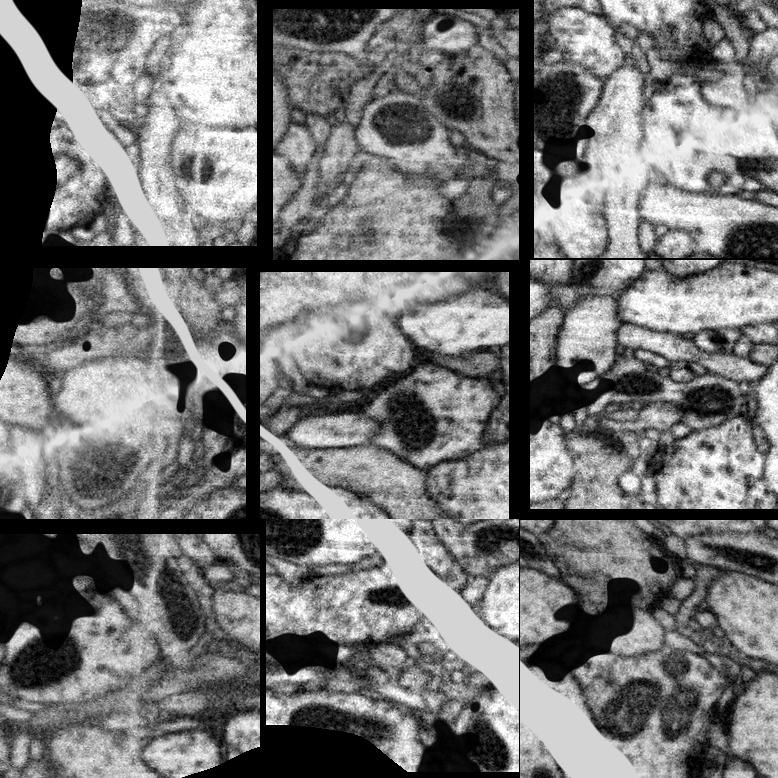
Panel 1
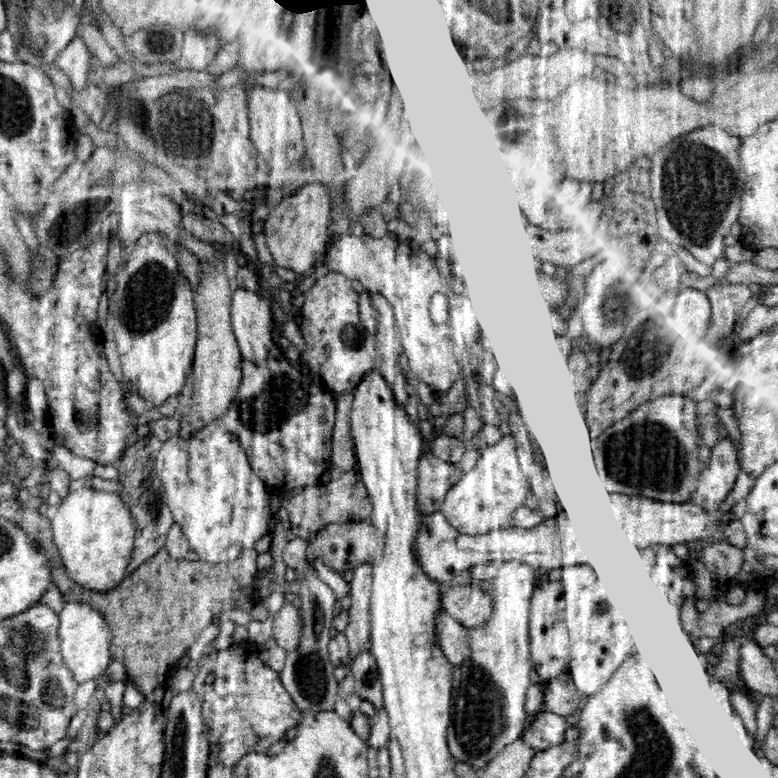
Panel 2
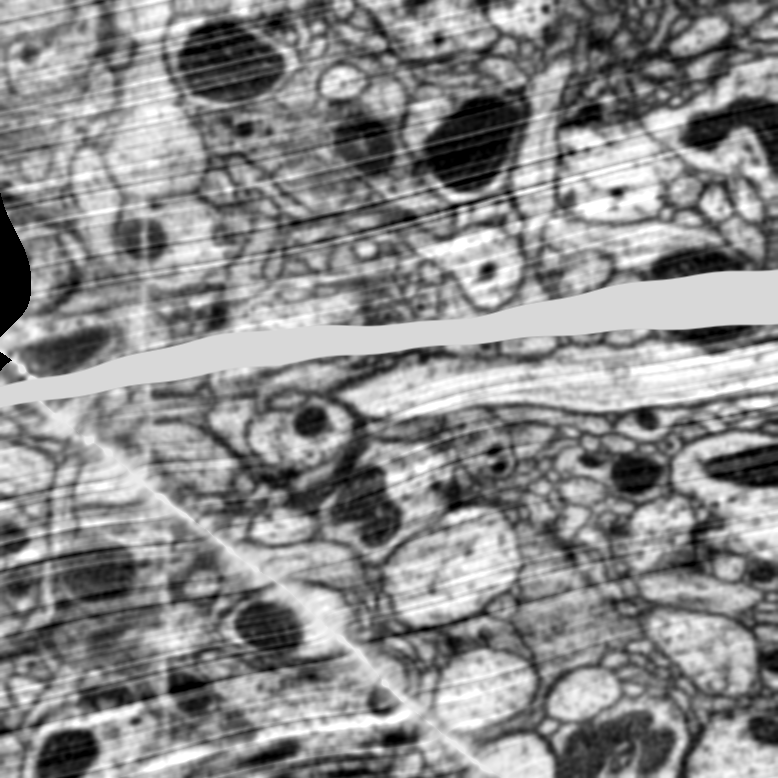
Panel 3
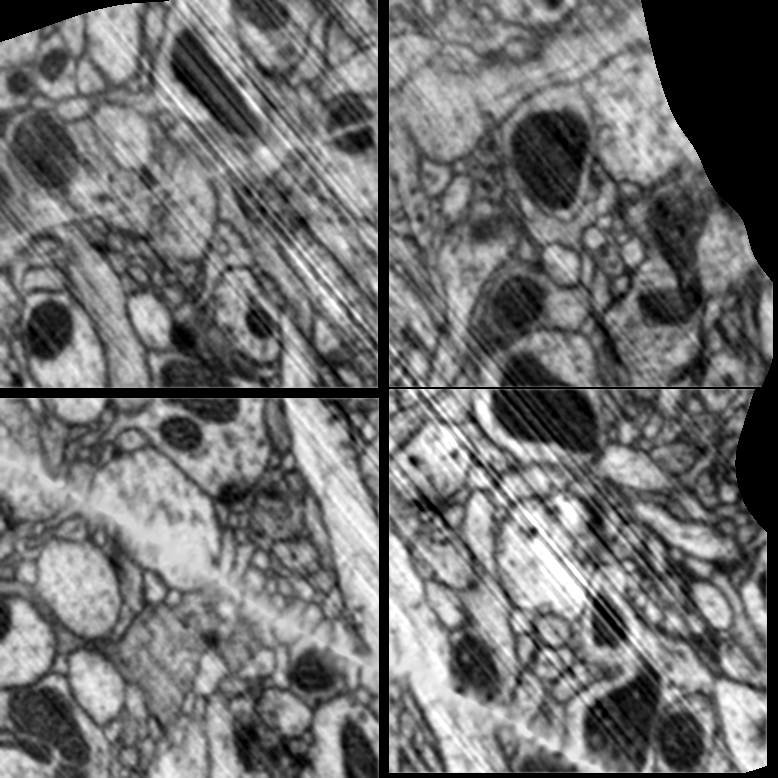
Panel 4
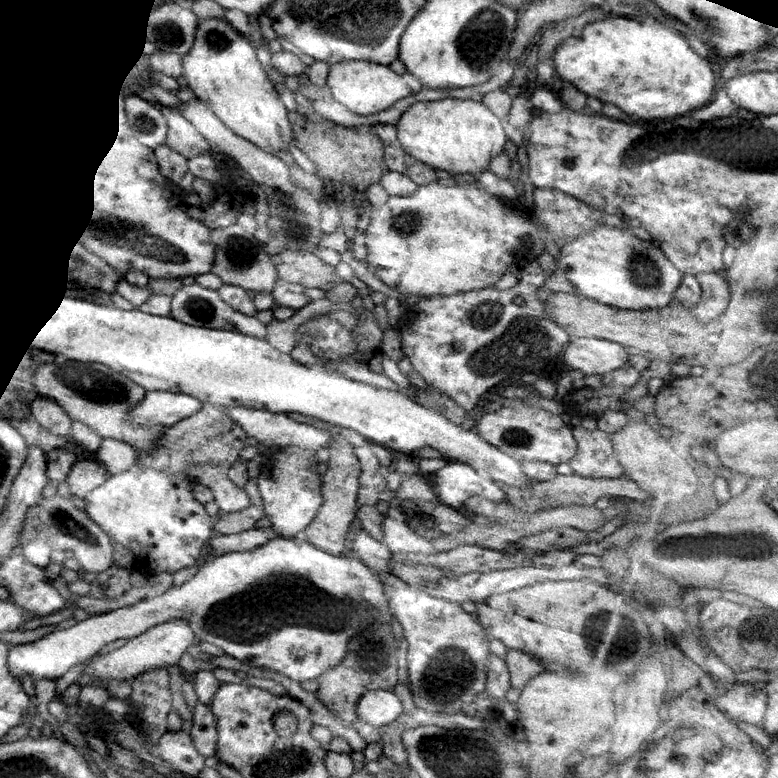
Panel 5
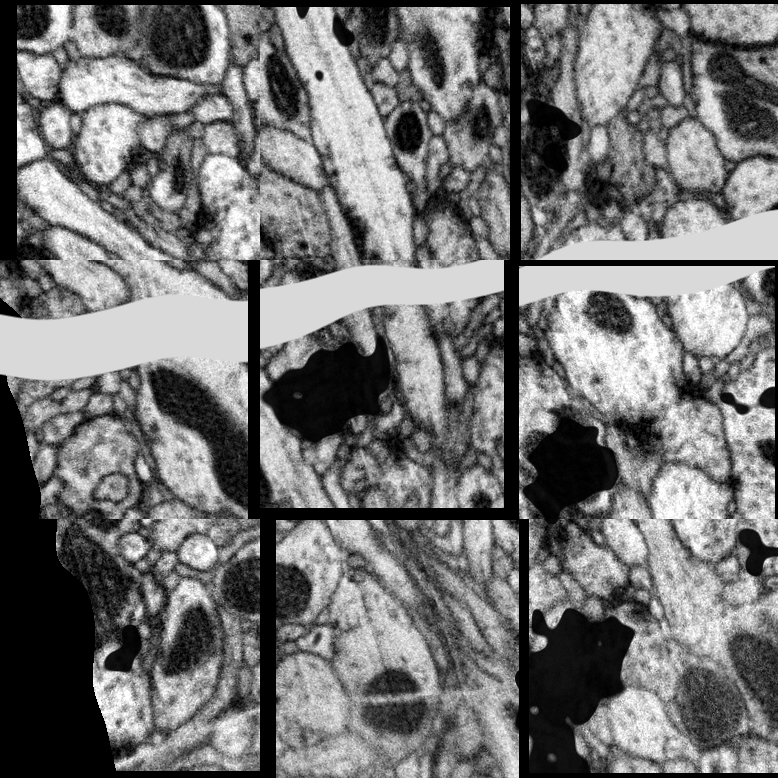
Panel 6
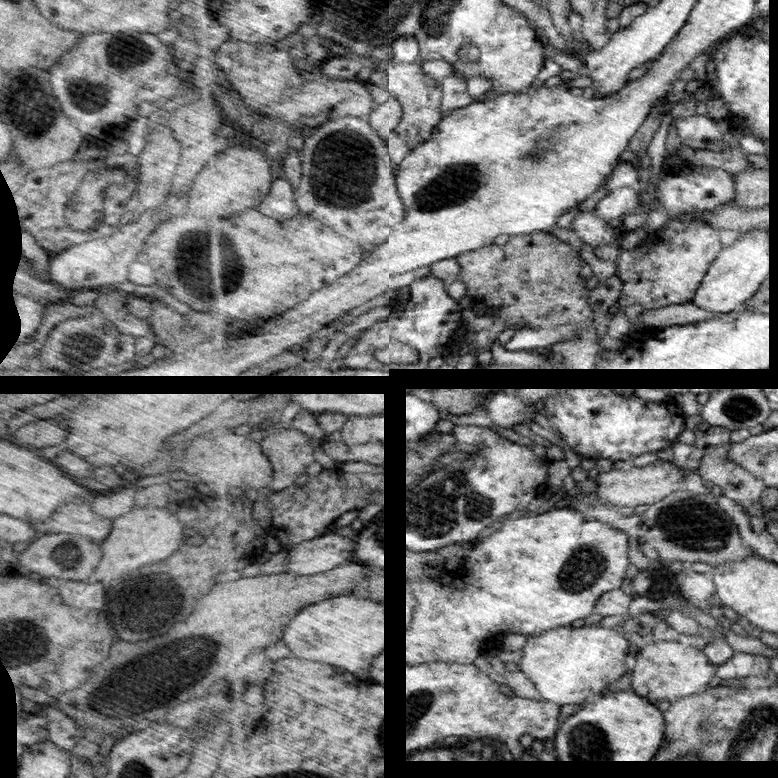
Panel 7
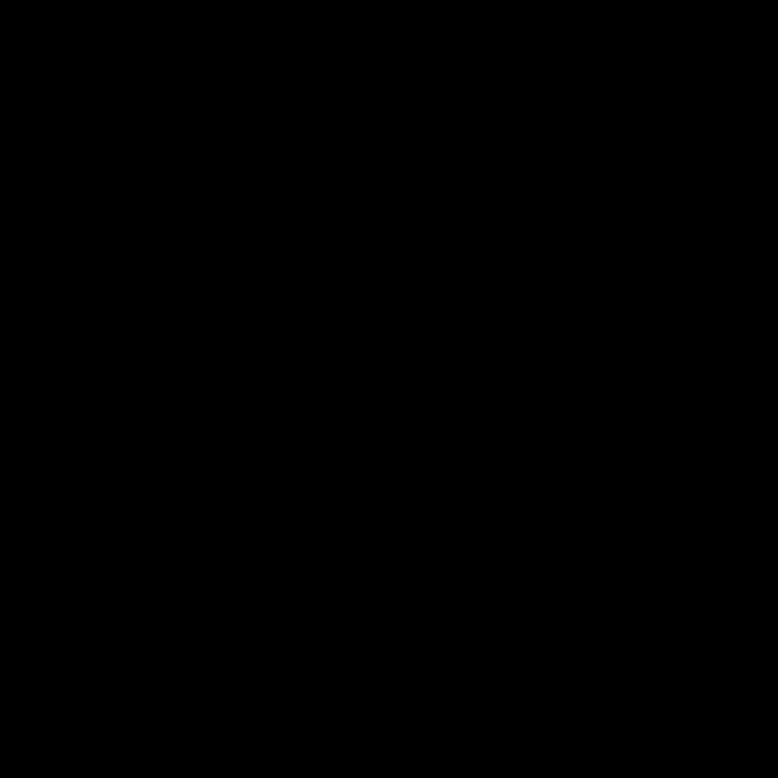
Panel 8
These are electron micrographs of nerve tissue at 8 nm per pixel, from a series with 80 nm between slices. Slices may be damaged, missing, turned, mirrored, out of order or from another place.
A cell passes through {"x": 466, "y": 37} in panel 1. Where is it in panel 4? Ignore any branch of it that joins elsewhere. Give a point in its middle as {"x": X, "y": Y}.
{"x": 563, "y": 268}

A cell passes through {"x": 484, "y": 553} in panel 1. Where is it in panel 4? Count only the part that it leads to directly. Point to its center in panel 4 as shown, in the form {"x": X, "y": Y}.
{"x": 130, "y": 579}

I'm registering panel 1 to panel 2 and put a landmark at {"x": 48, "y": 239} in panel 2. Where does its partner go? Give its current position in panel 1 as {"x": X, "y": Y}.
{"x": 185, "y": 638}

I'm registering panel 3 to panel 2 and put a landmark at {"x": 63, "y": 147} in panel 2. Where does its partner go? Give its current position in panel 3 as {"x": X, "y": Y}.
{"x": 117, "y": 701}

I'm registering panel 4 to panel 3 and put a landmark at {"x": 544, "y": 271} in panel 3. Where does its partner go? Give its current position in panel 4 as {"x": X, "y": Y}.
{"x": 436, "y": 517}

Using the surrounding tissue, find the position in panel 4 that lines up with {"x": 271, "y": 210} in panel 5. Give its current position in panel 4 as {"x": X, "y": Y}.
{"x": 252, "y": 675}

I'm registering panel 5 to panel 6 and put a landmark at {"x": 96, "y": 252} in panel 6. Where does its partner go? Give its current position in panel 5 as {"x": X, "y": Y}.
{"x": 112, "y": 654}

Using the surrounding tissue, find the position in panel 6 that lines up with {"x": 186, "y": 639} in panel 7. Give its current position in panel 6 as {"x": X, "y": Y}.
{"x": 737, "y": 663}

